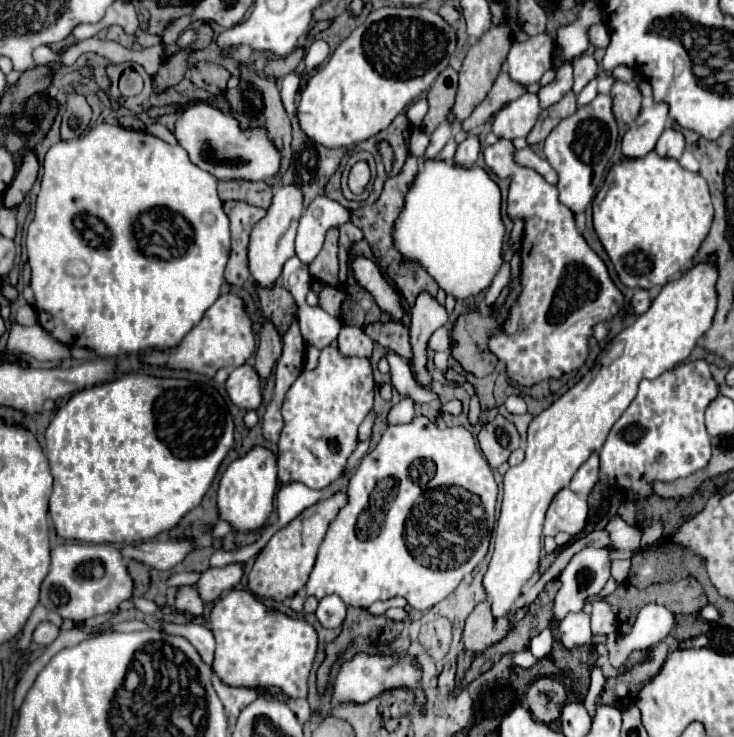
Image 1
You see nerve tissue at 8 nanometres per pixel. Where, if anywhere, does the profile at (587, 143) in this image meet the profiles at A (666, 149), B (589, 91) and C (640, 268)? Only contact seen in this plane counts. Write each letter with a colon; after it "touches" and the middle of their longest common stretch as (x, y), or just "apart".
A: apart
B: touches (588, 103)
C: touches (600, 185)

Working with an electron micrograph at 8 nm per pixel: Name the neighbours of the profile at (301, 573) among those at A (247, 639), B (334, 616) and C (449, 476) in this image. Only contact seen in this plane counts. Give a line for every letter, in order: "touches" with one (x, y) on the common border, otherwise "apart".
A: touches (253, 593)
B: apart
C: touches (324, 537)

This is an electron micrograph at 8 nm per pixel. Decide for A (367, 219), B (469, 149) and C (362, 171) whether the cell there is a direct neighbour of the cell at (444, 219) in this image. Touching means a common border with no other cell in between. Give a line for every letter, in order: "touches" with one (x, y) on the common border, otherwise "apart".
A: touches (394, 240)
B: touches (463, 164)
C: apart

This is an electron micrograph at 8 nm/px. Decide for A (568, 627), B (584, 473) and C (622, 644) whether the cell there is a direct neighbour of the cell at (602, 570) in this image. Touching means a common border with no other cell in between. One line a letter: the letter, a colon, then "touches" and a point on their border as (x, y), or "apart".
A: touches (571, 611)
B: apart
C: apart

